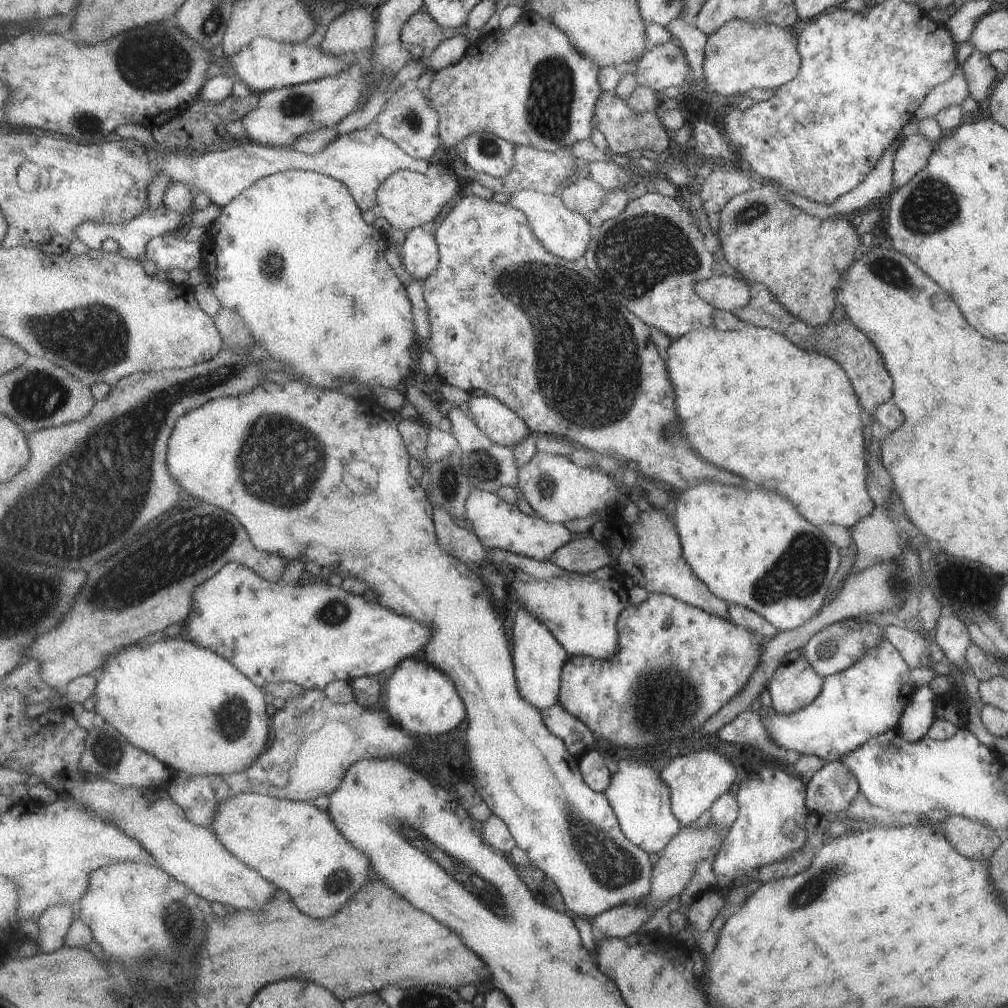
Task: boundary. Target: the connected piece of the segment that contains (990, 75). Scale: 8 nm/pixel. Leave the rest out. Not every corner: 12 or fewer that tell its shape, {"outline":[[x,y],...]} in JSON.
{"outline":[[973,51],[960,70],[976,103],[988,98],[999,74]]}

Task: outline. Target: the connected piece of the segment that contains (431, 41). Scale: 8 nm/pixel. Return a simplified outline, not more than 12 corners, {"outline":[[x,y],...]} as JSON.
{"outline":[[427,11],[411,17],[402,42],[425,53],[458,35],[473,44],[480,29],[443,28]]}

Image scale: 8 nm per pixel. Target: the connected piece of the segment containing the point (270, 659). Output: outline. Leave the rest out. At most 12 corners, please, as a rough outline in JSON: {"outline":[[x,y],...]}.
{"outline":[[227,564],[183,638],[260,689],[390,673],[429,628]]}

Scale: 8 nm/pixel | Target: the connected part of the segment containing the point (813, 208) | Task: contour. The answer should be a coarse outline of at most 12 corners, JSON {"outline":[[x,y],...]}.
{"outline":[[891,142],[871,172],[830,205],[785,189],[793,206],[823,220],[851,217],[893,190]]}

